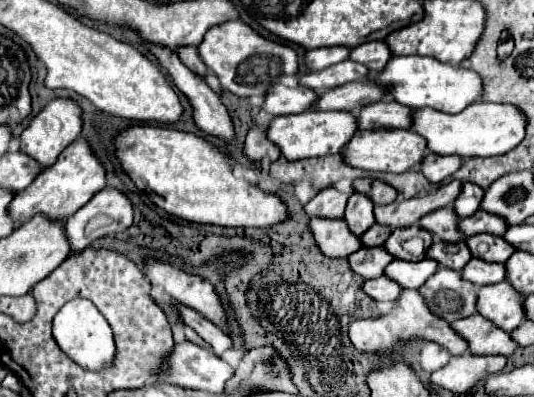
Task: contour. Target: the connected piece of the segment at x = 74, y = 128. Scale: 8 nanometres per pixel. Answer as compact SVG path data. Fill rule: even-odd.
M55 98L21 132L21 150L27 152L29 156L33 156L41 164L41 168L51 166L57 160L57 156L63 152L63 148L69 146L81 134L81 130L83 130L81 114L83 114L83 110L75 100L71 100L71 98Z

